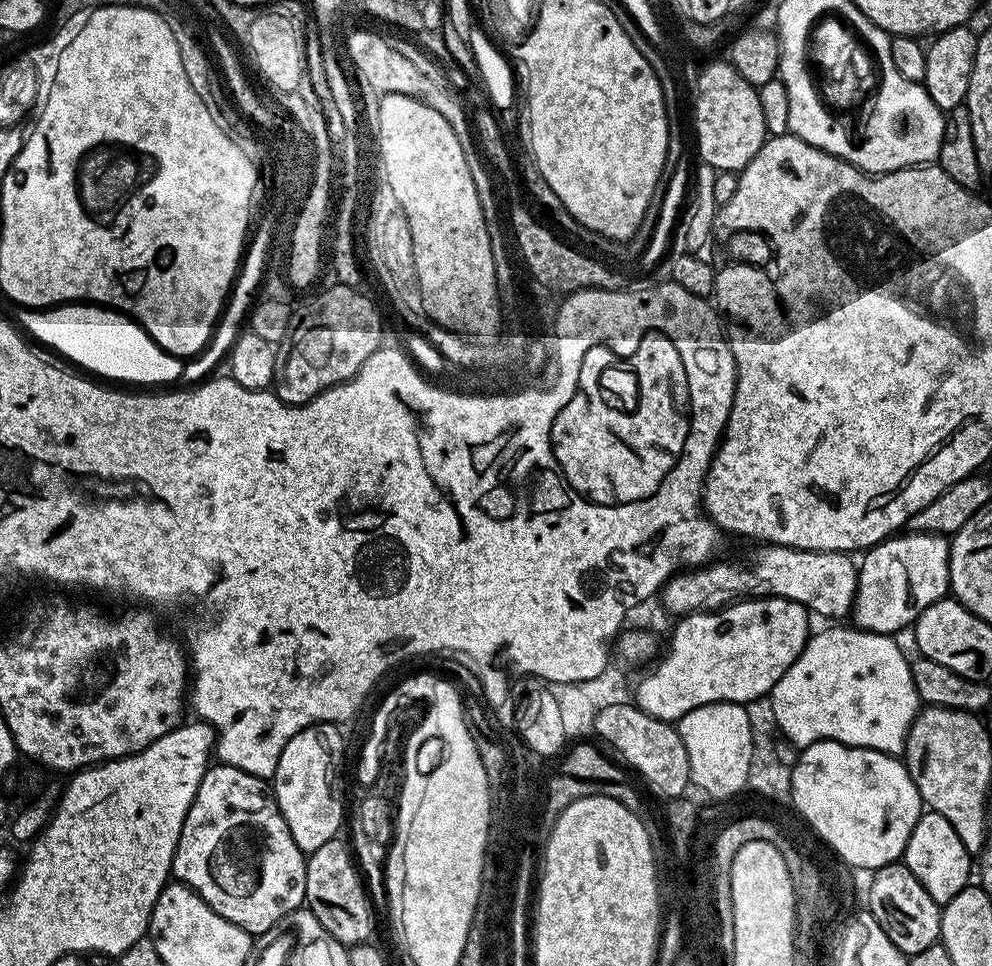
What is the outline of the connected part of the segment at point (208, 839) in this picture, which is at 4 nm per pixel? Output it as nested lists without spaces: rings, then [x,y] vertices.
[[[217,763],[209,767],[205,772],[202,782],[196,791],[194,802],[188,808],[188,813],[184,819],[184,825],[180,831],[180,837],[176,839],[176,847],[172,853],[171,875],[179,883],[188,887],[200,895],[211,906],[218,915],[234,922],[242,930],[246,930],[254,938],[263,937],[280,920],[292,915],[297,908],[305,903],[304,891],[306,890],[306,870],[308,862],[305,853],[300,851],[300,847],[294,842],[290,834],[290,826],[286,826],[286,818],[280,812],[280,807],[276,805],[276,797],[270,791],[269,785],[258,776],[251,776],[249,772],[244,772],[240,768],[235,768],[229,764]]]

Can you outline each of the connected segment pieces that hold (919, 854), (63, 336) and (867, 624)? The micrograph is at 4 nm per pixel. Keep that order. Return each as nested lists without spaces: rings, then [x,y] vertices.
[[[931,810],[921,811],[918,822],[908,839],[908,845],[902,857],[904,867],[909,868],[922,882],[926,894],[934,898],[934,902],[941,906],[949,904],[963,888],[969,887],[968,875],[972,872],[972,860],[968,847],[958,838],[958,830],[942,818],[942,814]]]
[[[73,302],[47,310],[28,310],[23,314],[25,326],[42,343],[49,344],[54,351],[73,360],[77,369],[85,368],[80,370],[97,377],[105,376],[100,377],[105,381],[125,380],[128,384],[168,386],[164,384],[178,379],[184,372],[185,361],[181,357],[172,356],[159,348],[135,320],[107,307],[85,306],[83,303]]]
[[[916,530],[909,536],[905,534],[893,534],[881,544],[867,549],[863,553],[856,573],[856,600],[852,604],[850,613],[855,627],[862,628],[866,632],[882,632],[885,634],[897,634],[904,627],[915,625],[916,619],[934,602],[945,599],[949,595],[948,587],[948,545],[949,537],[937,534],[932,530]]]

